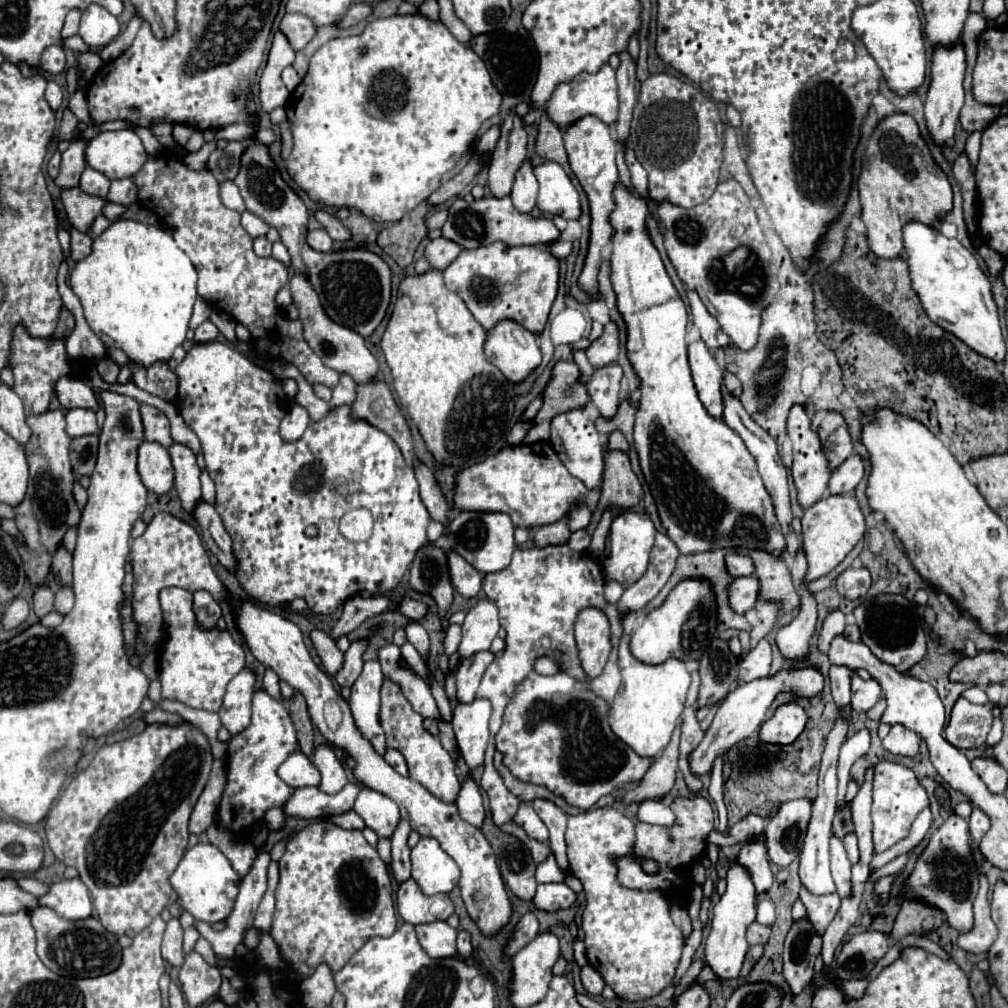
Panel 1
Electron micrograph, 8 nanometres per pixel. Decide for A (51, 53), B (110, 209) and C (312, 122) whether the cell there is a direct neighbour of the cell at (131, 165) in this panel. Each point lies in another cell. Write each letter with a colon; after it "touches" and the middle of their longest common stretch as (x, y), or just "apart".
A: apart
B: apart
C: apart

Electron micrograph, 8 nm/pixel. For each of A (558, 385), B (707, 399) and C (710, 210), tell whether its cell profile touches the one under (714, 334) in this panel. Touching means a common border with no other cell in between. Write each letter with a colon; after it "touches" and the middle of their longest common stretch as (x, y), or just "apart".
A: apart
B: touches (707, 346)
C: touches (710, 312)

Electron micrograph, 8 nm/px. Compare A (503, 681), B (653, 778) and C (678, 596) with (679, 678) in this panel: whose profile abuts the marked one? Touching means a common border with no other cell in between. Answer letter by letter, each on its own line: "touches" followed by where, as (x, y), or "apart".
A: touches (617, 654)
B: touches (668, 742)
C: touches (648, 662)

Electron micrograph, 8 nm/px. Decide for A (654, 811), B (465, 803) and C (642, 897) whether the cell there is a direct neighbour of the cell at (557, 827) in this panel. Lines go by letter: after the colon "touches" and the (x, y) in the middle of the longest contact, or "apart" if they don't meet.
A: apart
B: apart
C: touches (566, 845)

